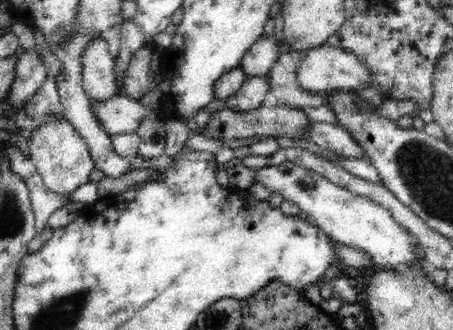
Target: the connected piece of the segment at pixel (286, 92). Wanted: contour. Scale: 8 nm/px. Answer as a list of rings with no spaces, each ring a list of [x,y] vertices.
[[[287,52],[280,54],[275,65],[269,70],[270,90],[275,94],[277,104],[292,109],[319,107],[326,102],[323,94],[311,93],[299,85],[297,69],[303,61],[304,52]]]

